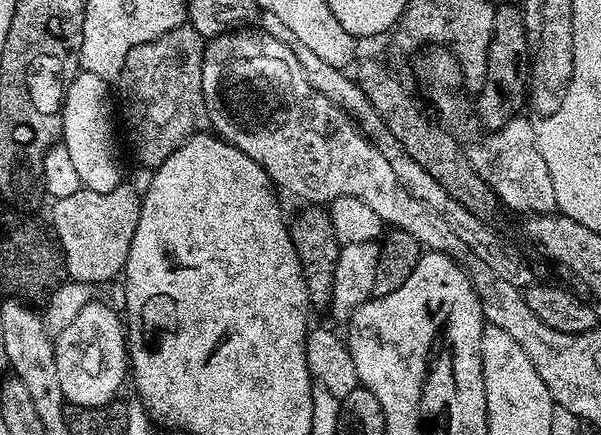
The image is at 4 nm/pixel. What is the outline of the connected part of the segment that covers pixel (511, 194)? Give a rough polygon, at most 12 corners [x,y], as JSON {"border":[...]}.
{"border":[[509,120],[467,149],[497,201],[557,211],[537,125]]}

